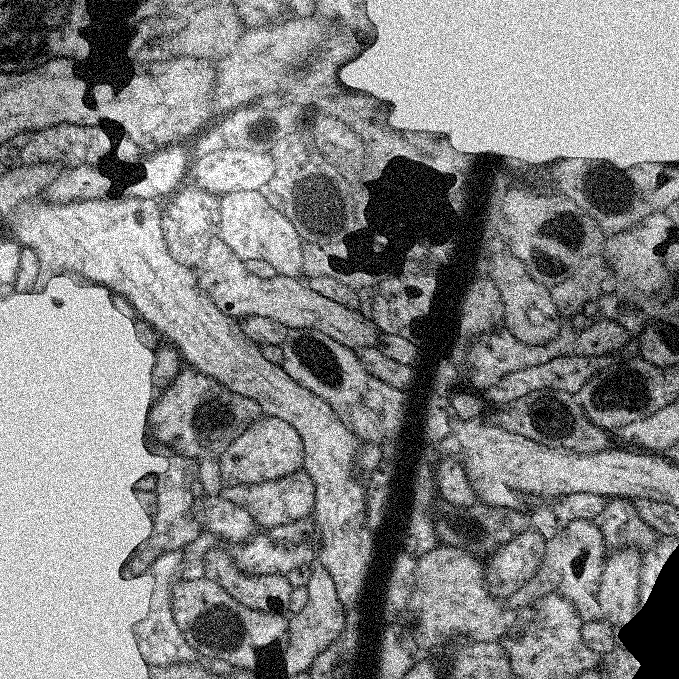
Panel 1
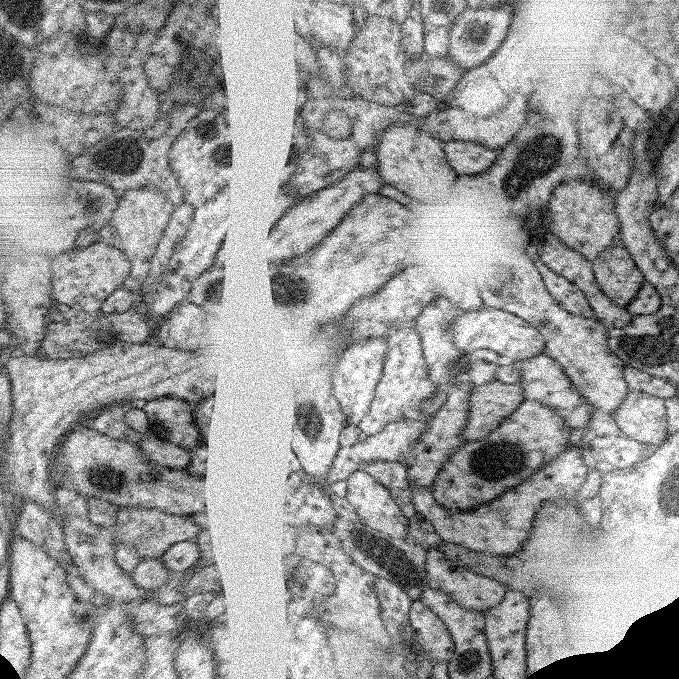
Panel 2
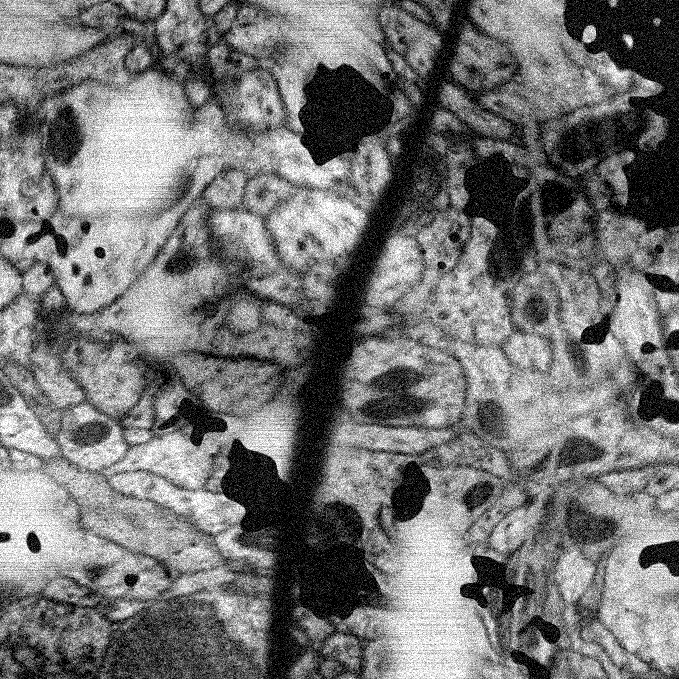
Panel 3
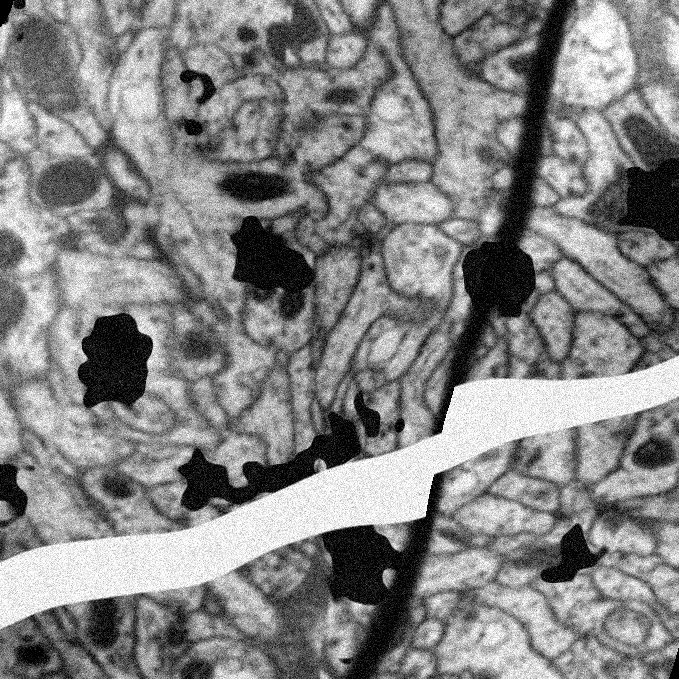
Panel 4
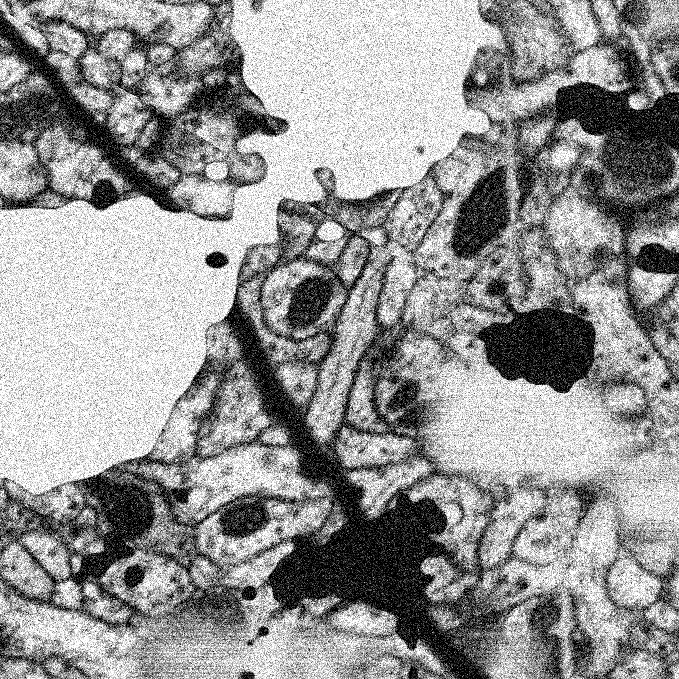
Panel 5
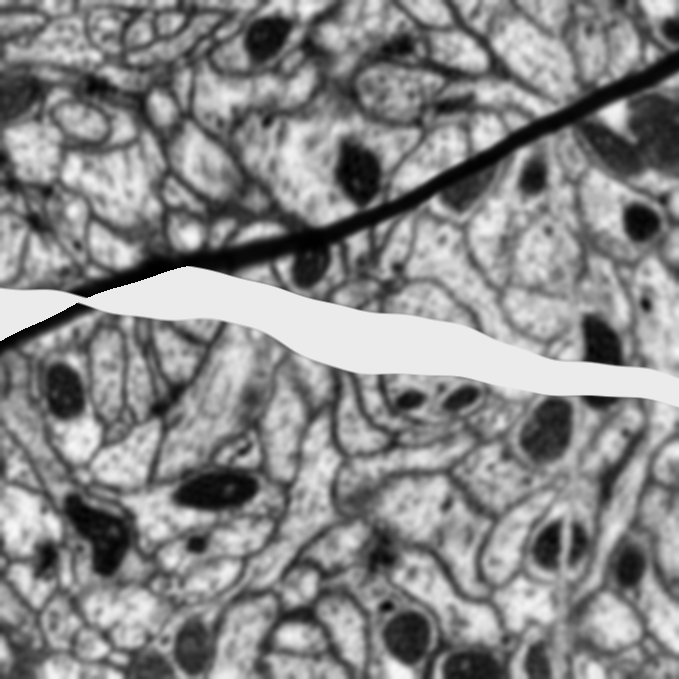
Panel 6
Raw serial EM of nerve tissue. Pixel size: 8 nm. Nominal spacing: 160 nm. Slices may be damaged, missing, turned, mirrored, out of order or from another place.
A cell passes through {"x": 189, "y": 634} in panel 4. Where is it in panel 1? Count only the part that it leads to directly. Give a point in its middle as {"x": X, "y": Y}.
{"x": 124, "y": 243}

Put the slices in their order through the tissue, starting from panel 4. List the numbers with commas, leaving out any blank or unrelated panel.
4, 2, 1, 6, 5, 3

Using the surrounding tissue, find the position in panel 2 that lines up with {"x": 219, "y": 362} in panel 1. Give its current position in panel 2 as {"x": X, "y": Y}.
{"x": 188, "y": 377}

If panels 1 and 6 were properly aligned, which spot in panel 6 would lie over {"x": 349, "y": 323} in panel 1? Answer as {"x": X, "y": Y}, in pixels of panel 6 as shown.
{"x": 365, "y": 280}

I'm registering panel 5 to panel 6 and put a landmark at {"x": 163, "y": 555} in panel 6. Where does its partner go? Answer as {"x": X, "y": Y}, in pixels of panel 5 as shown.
{"x": 191, "y": 532}

